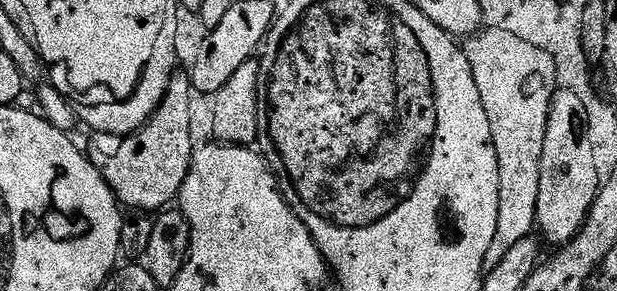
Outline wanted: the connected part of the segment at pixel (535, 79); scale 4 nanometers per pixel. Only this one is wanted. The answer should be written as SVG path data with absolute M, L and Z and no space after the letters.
M509 28L489 29L465 38L466 58L472 67L476 87L480 91L480 103L488 111L488 123L492 127L492 143L496 147L496 159L500 167L500 211L496 215L496 236L484 255L484 270L495 268L500 259L520 239L531 236L537 226L537 200L540 192L540 159L543 154L545 127L548 126L550 105L556 92L557 71L554 61L544 50L526 43Z

